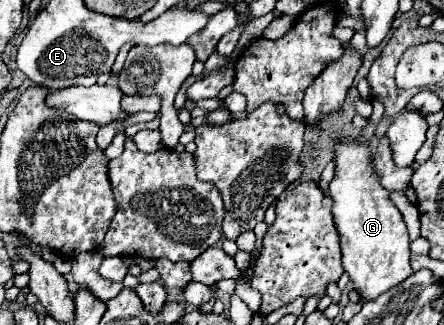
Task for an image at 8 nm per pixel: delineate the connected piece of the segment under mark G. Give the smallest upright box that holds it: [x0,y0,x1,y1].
[330,138,414,302]

